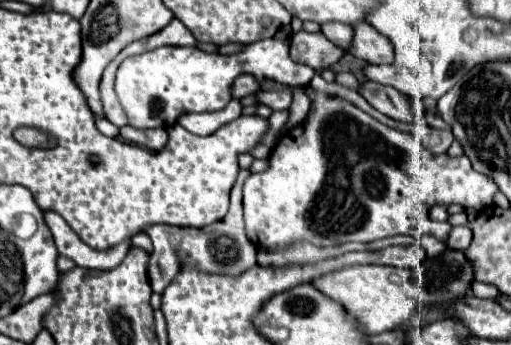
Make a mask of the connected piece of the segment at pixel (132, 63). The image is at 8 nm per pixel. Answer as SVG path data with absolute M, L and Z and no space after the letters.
M263 39L247 45L235 55L205 53L197 47L159 47L155 51L125 59L117 69L115 91L133 127L167 129L175 125L175 119L183 113L223 109L231 99L233 79L243 73L253 75L259 83L263 83L263 79L289 87L309 83L315 71L307 65L293 63L289 57L289 45L289 39Z

